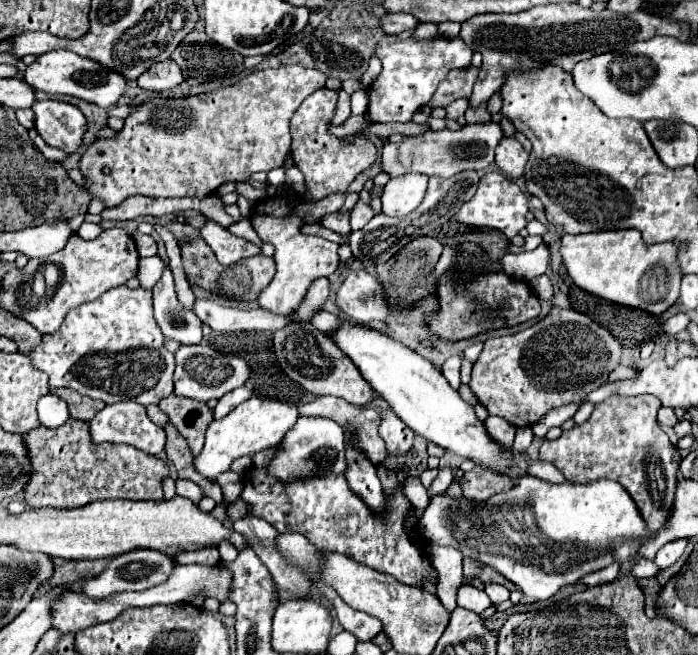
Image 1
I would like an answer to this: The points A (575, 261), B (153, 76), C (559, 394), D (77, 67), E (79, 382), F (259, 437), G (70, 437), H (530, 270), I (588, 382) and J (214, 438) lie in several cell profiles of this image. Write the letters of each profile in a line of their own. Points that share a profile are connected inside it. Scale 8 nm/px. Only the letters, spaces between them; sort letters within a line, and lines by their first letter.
A
B
C I
D
E
F J
G
H

